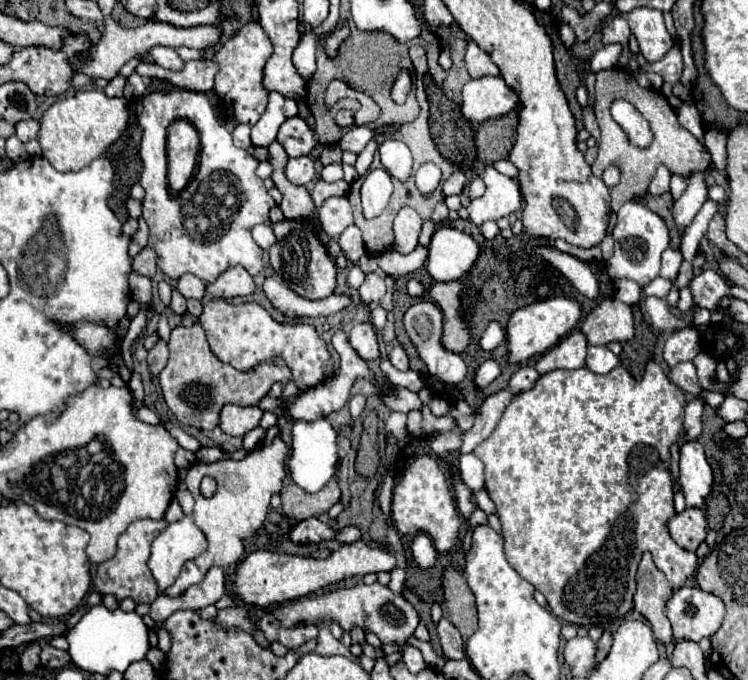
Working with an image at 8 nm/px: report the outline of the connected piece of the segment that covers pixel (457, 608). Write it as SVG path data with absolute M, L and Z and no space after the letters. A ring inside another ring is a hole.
M453 568L445 570L443 588L445 588L447 616L459 628L463 640L467 640L477 630L477 608L473 592L467 586L465 578Z

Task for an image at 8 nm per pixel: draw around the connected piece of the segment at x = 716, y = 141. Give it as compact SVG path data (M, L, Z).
M707 130L705 132L705 148L711 154L713 166L719 170L719 174L727 174L727 132L723 130Z

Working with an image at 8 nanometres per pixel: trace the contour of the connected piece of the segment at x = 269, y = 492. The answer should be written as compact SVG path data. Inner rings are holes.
M277 434L271 444L261 444L259 448L247 452L243 460L225 458L213 464L197 462L189 468L185 484L195 496L193 518L209 542L207 550L195 558L195 564L203 572L207 572L213 564L229 568L241 560L241 556L245 554L245 542L241 540L241 536L249 536L253 528L259 528L265 522L271 498L279 494L283 488L283 478L287 476L285 470L287 456L289 456L289 446ZM205 474L217 478L217 492L213 498L203 498L199 492L199 484Z

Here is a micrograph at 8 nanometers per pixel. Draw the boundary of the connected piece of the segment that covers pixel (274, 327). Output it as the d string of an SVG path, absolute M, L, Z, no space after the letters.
M209 300L209 302L205 302L205 310L203 310L199 322L203 324L203 328L207 332L211 350L219 356L219 360L231 364L237 370L245 372L259 362L279 356L291 368L293 380L297 382L297 386L301 390L313 388L333 374L331 354L313 326L279 324L269 316L269 312L265 308L261 308L255 302L229 304L225 300Z

